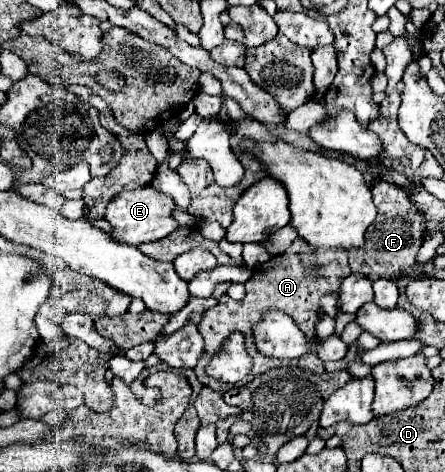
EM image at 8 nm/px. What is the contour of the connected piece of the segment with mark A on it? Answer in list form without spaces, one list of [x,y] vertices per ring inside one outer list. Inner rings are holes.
[[[297,237],[297,241],[291,243],[291,247],[273,257],[271,265],[267,267],[257,267],[251,275],[251,279],[245,281],[245,289],[247,289],[247,295],[243,301],[235,301],[231,297],[221,297],[219,303],[215,307],[211,307],[209,311],[203,313],[203,319],[199,323],[199,333],[203,335],[205,339],[205,351],[201,355],[201,361],[197,363],[195,367],[195,375],[197,379],[203,383],[203,385],[209,385],[217,391],[227,391],[231,389],[233,385],[227,385],[219,379],[213,379],[205,373],[205,365],[209,363],[211,355],[217,351],[215,347],[221,347],[223,339],[229,337],[229,333],[233,331],[243,331],[245,335],[253,337],[253,327],[263,321],[265,313],[269,309],[273,311],[283,311],[287,313],[289,317],[295,319],[297,327],[307,335],[307,341],[309,341],[309,353],[305,353],[303,357],[297,357],[297,359],[275,359],[275,357],[265,357],[259,349],[255,349],[253,341],[251,343],[245,343],[247,345],[247,351],[249,355],[253,357],[253,371],[249,375],[249,379],[273,369],[273,367],[281,367],[281,365],[289,365],[289,367],[301,367],[301,369],[307,369],[316,375],[321,375],[325,371],[325,363],[317,357],[317,347],[313,347],[313,341],[317,341],[317,333],[315,333],[315,325],[321,317],[321,297],[323,295],[339,295],[339,287],[341,287],[341,281],[351,273],[348,263],[348,251],[345,249],[315,249],[313,245],[309,245],[307,241],[301,241],[301,237]],[[313,265],[319,265],[321,269],[319,271],[313,271]]]

